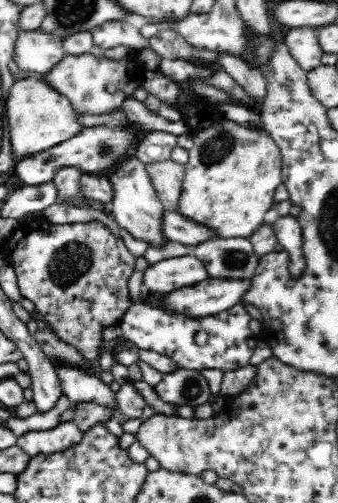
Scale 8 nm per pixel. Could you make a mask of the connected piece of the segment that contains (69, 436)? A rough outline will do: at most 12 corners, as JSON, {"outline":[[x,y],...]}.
{"outline":[[73,420],[27,432],[17,445],[33,457],[64,452],[83,432]]}

